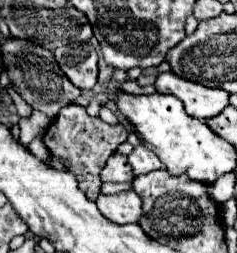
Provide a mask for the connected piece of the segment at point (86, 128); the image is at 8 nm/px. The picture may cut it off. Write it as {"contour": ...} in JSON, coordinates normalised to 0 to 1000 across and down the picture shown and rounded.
{"contour":[[[270,419],[228,474],[228,490],[186,530],[186,577],[211,609],[253,625],[270,640],[270,664],[304,688],[321,688],[338,751],[371,775],[371,791],[405,791],[422,767],[422,672],[439,664],[447,632],[489,601],[489,585],[532,561],[540,522],[515,490],[464,498],[430,482],[422,466],[380,466],[363,451],[354,419]]]}

